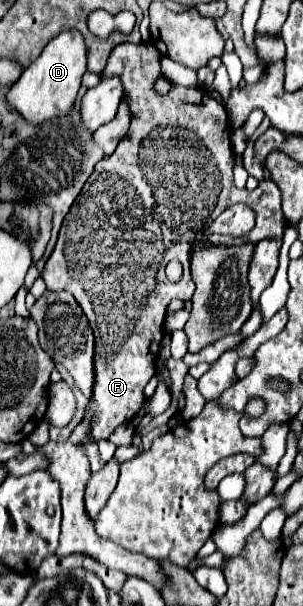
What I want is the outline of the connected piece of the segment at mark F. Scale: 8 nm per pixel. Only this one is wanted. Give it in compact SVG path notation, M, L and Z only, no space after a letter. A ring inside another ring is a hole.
M120 44L112 50L102 78L116 74L122 80L126 96L130 96L132 124L124 140L116 146L114 154L102 158L86 180L82 192L62 222L56 248L42 272L46 290L68 290L76 298L96 336L96 384L86 412L86 418L92 420L90 434L96 442L108 438L116 426L130 422L132 416L138 414L142 404L142 388L156 374L156 358L160 352L158 344L164 336L162 326L166 314L156 312L164 312L174 298L192 298L194 282L188 268L188 252L198 236L208 230L210 220L216 220L218 214L222 214L234 202L244 202L246 206L254 208L256 226L250 230L250 234L242 238L210 234L212 244L226 246L260 242L264 238L282 238L286 230L286 220L280 210L280 190L272 180L264 180L252 192L246 188L238 190L232 182L230 170L234 168L234 152L230 144L230 122L226 108L208 96L208 92L202 94L200 88L176 86L168 96L158 96L154 92L154 82L162 76L158 56L160 54L154 46L144 44ZM166 142L176 150L166 150ZM170 260L180 260L184 266L184 274L176 284L164 274Z

